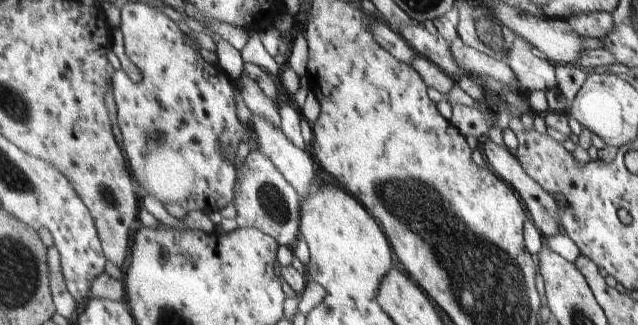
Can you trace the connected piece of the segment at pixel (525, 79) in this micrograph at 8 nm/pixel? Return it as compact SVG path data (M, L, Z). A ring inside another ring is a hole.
M518 40L502 57L512 66L518 77L519 86L525 90L547 91L558 88L556 64L535 56L523 41Z

